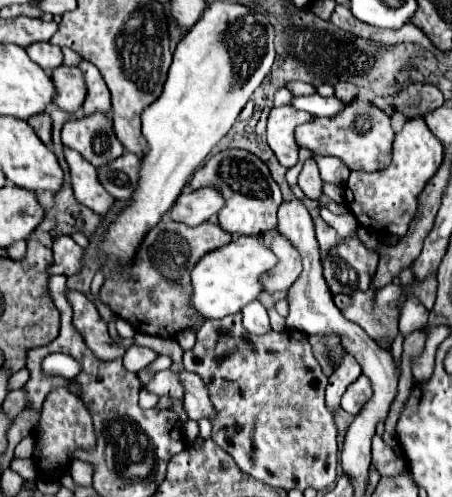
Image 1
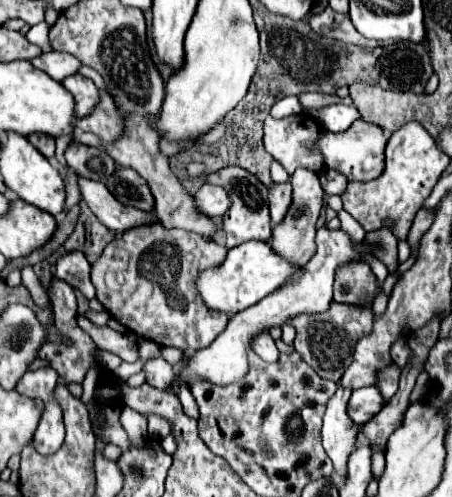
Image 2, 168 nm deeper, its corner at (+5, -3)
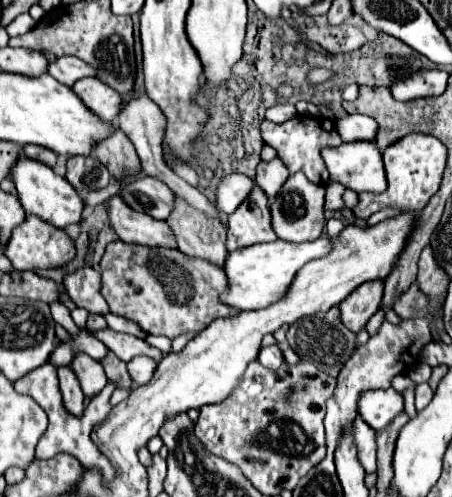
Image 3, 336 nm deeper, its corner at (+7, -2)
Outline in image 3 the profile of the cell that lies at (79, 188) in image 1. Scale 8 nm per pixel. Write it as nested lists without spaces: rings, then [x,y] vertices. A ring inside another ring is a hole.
[[[112,196],[106,200],[110,226],[118,234],[120,240],[144,246],[168,246],[176,248],[176,240],[172,238],[172,230],[166,222],[156,220],[144,212],[132,210],[122,202],[120,196]]]

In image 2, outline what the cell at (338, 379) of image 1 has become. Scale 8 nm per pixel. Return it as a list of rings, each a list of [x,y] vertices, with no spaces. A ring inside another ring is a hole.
[[[338,387],[336,395],[328,401],[322,427],[322,445],[334,463],[334,471],[342,479],[346,479],[346,459],[356,449],[356,441],[362,429],[356,427],[356,423],[346,413],[350,393],[350,389]]]

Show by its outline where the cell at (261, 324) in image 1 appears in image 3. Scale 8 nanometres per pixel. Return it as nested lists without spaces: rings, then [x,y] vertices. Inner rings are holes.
[[[274,344],[274,346],[266,346],[266,348],[262,348],[262,350],[260,350],[258,360],[260,360],[264,366],[268,366],[268,368],[276,370],[276,368],[284,362],[284,356],[282,356],[280,348]]]

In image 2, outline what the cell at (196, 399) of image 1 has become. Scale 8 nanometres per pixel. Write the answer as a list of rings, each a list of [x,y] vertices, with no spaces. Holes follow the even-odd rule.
[[[156,357],[156,359],[148,359],[142,367],[144,375],[146,375],[146,383],[156,387],[156,389],[164,389],[164,387],[170,387],[174,377],[176,377],[176,371],[170,363],[166,363],[162,357]]]

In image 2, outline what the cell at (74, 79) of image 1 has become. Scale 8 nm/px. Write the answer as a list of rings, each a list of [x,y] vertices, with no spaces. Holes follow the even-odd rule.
[[[80,73],[70,75],[68,79],[64,79],[62,85],[64,85],[64,87],[74,95],[74,99],[76,99],[76,117],[78,117],[78,119],[90,115],[90,111],[94,111],[94,107],[100,103],[100,93],[98,93],[94,81],[82,77]]]

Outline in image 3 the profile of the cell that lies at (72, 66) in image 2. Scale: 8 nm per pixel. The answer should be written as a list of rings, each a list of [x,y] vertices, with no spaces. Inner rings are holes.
[[[62,56],[48,64],[48,74],[66,86],[72,86],[78,78],[96,76],[96,70],[92,70],[92,66],[88,66],[76,56]]]

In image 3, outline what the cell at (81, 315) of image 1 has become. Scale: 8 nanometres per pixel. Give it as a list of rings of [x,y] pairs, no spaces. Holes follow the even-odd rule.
[[[104,328],[104,330],[98,330],[98,332],[90,332],[90,334],[96,336],[100,342],[104,342],[122,362],[130,362],[138,354],[150,356],[156,362],[160,362],[160,358],[164,356],[158,348],[152,348],[146,340],[140,340],[140,338],[130,336],[130,334],[116,332],[112,328]]]

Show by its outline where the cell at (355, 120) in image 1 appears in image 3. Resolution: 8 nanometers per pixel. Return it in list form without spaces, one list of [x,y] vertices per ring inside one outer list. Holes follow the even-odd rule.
[[[372,140],[344,142],[322,150],[322,158],[332,182],[340,182],[354,192],[384,192],[386,174],[382,152]]]

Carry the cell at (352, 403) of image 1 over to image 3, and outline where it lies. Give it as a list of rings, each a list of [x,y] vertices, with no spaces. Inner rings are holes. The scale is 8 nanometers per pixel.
[[[366,390],[358,398],[358,414],[374,430],[382,430],[404,408],[402,394],[388,390]]]

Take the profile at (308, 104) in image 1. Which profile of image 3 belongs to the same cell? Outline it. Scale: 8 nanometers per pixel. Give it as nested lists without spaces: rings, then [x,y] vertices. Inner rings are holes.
[[[346,114],[336,120],[338,134],[342,136],[344,142],[354,142],[354,140],[374,140],[376,136],[376,122],[370,116],[364,114]]]

